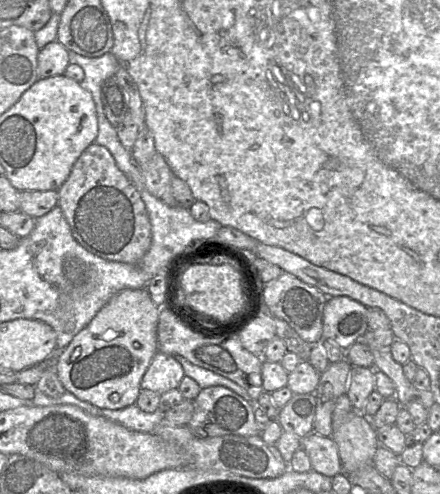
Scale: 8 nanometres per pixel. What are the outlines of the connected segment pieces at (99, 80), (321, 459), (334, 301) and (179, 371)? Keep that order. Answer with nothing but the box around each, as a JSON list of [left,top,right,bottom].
[[68,51,120,111],[301,431,342,478],[323,296,369,350],[141,351,184,395]]

